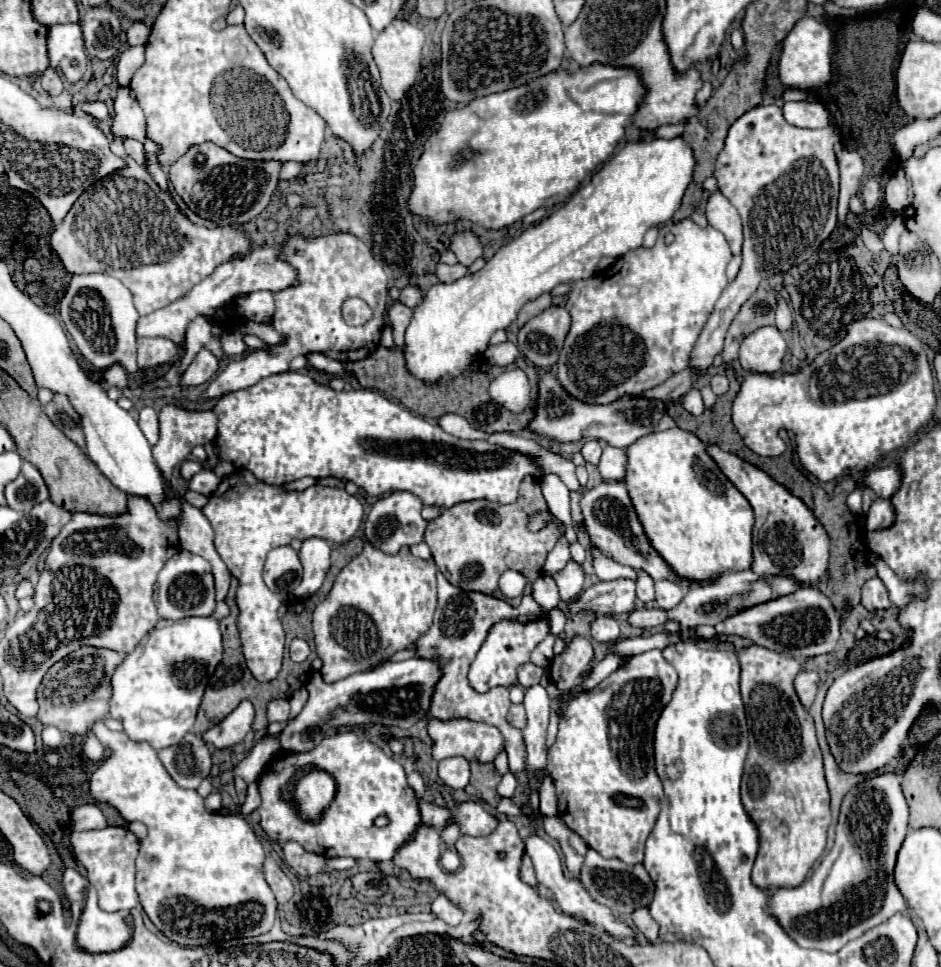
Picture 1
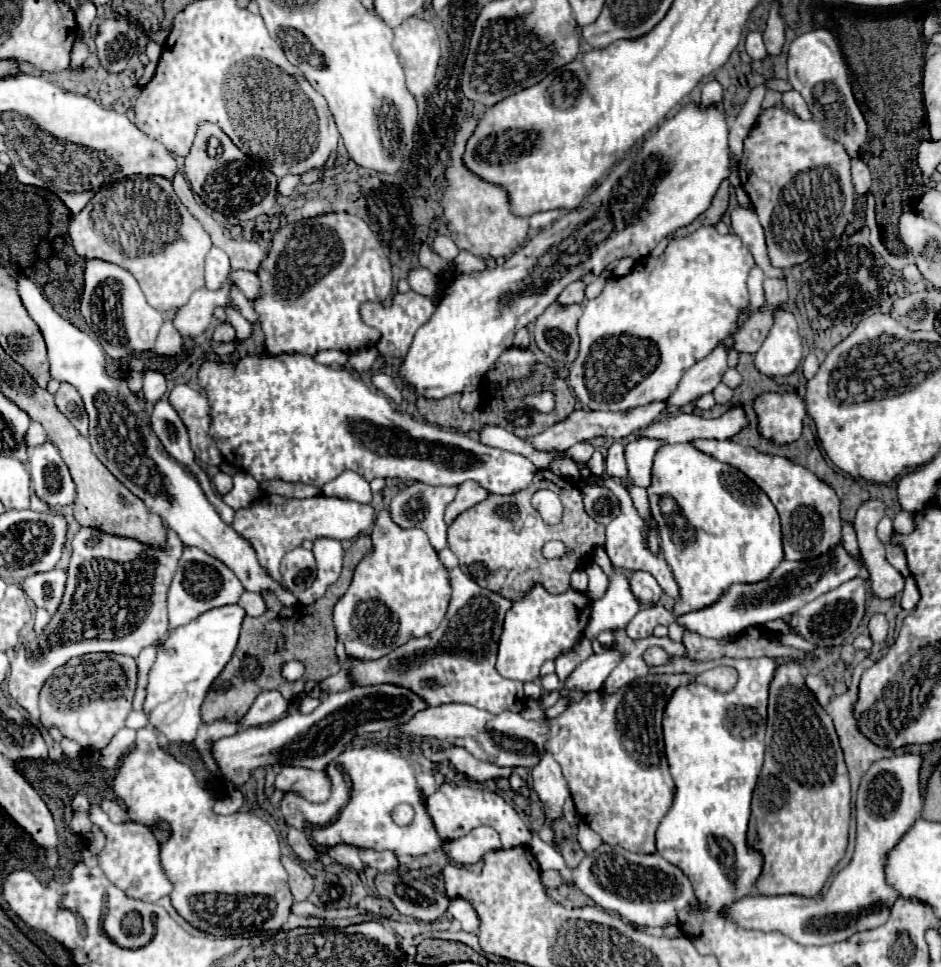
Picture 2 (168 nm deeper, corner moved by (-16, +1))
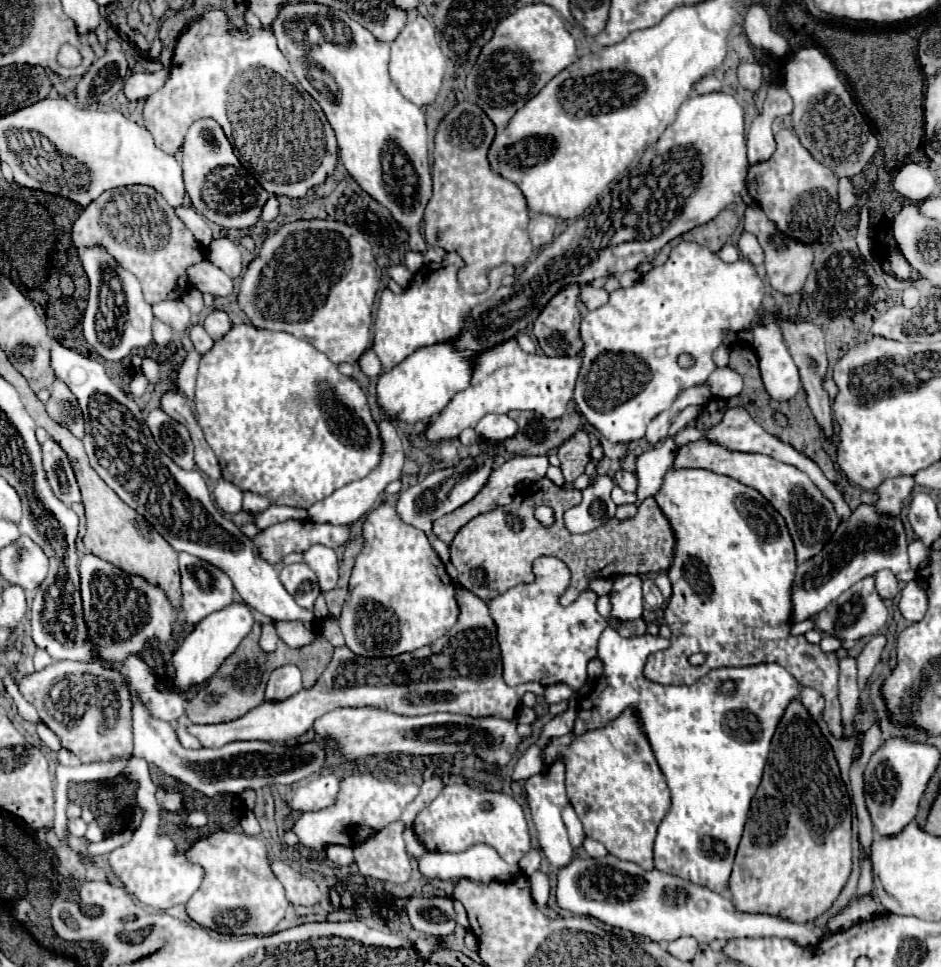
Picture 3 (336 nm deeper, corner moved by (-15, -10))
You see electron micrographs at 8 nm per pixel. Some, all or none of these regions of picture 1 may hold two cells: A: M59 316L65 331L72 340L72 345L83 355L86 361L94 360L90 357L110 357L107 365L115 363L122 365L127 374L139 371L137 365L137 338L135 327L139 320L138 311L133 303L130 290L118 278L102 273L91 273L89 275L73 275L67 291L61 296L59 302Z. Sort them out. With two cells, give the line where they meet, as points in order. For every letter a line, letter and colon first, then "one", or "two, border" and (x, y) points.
A: one

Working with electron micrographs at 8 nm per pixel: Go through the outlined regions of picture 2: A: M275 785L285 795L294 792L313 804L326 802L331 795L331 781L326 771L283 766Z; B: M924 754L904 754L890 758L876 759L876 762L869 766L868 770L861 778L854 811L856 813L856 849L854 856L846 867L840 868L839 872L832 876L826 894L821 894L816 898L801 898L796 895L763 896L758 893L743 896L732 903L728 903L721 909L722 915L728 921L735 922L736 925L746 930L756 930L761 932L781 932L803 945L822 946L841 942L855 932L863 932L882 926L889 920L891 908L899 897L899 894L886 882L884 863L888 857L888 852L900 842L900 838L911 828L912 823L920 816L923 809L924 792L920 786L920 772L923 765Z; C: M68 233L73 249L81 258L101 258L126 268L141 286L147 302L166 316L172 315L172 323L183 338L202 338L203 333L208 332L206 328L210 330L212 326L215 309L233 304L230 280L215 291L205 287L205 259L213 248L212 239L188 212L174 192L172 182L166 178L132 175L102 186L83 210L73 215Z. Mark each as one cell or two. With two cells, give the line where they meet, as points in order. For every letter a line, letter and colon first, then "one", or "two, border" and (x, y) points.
A: one
B: one
C: two, border (204, 287), (202, 286), (197, 289), (173, 314)

